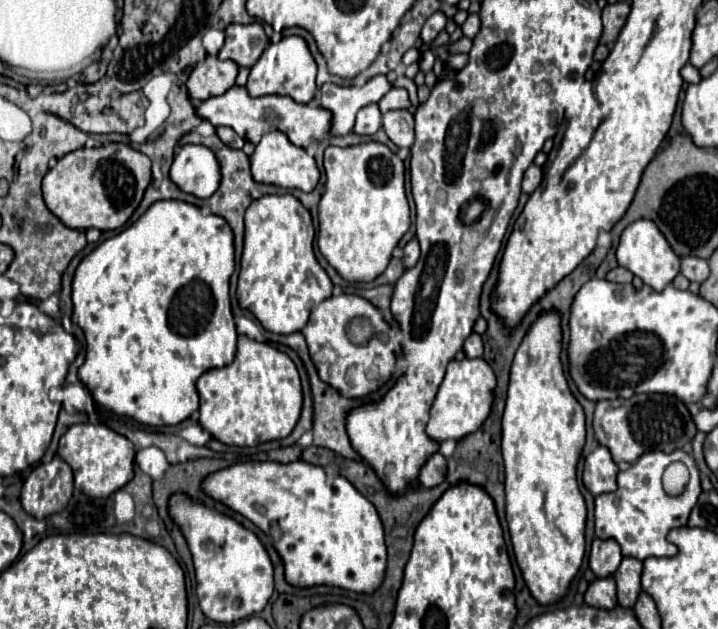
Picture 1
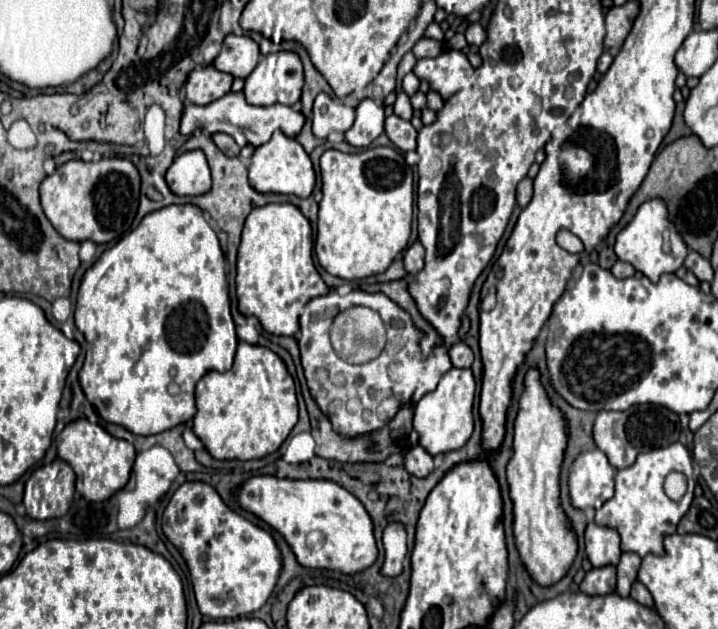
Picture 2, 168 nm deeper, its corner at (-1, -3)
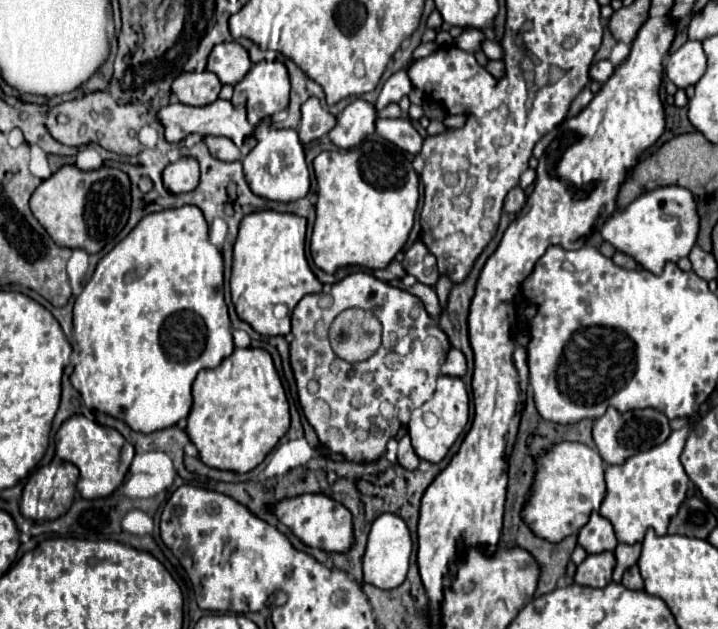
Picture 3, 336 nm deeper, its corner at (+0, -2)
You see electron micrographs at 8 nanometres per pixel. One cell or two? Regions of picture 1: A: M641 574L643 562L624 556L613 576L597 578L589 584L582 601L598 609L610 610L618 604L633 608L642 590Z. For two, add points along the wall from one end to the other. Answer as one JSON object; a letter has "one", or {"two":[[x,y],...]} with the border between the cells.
{"A":{"two":[[613,576],[616,590],[618,603]]}}

